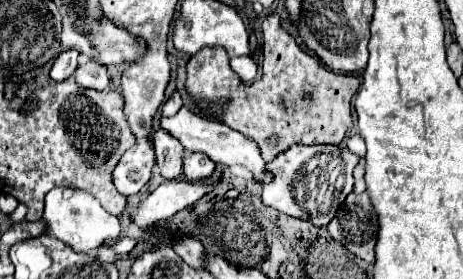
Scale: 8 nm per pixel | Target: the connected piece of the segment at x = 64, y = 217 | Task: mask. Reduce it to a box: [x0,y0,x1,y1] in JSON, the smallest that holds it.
[43,187,119,253]

